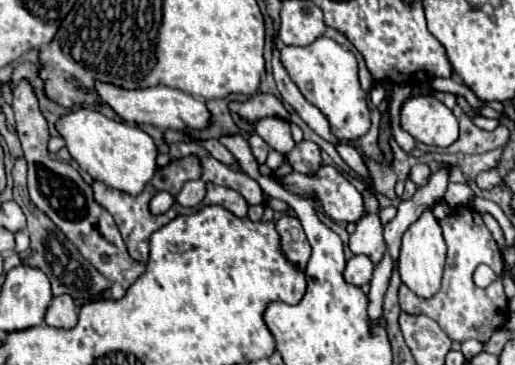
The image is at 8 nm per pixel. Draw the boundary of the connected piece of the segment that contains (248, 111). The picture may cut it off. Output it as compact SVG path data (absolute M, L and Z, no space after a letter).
M258 93L244 103L230 103L230 109L248 121L258 121L262 117L272 117L272 115L288 119L288 111L282 107L282 103L274 95L266 93Z

